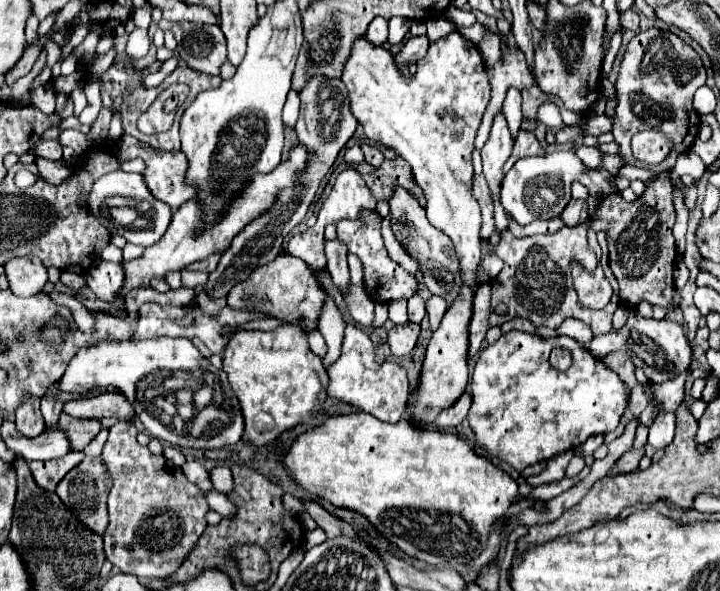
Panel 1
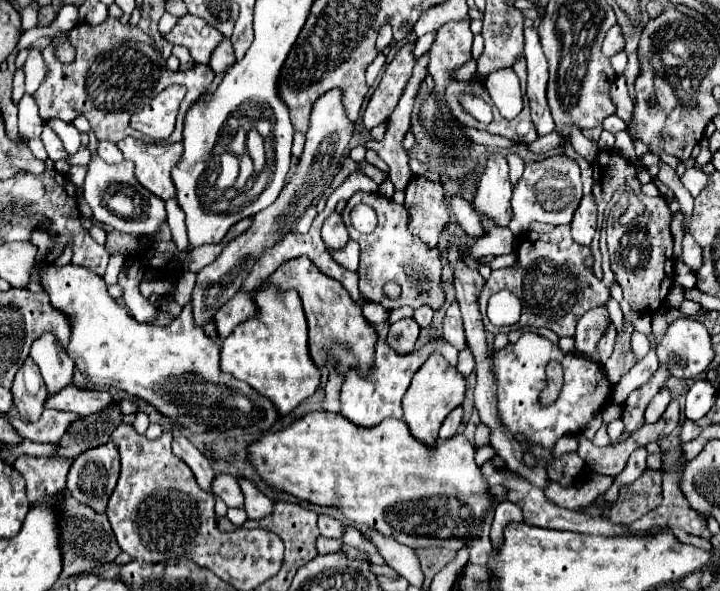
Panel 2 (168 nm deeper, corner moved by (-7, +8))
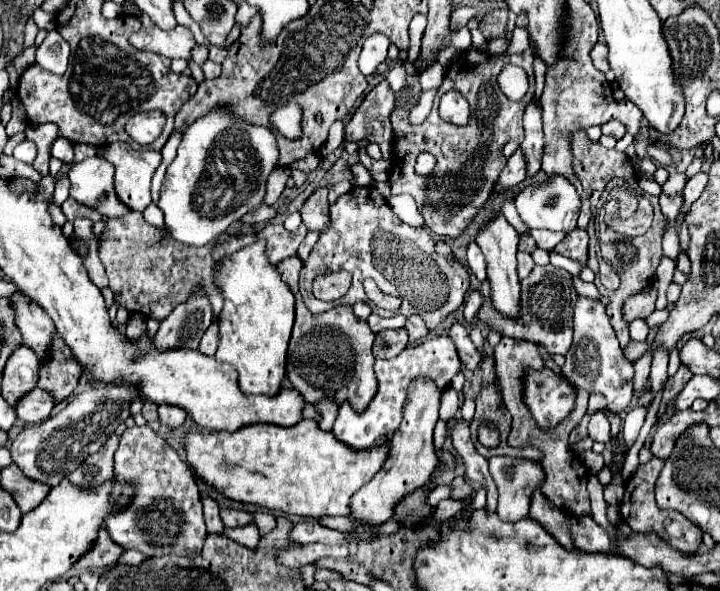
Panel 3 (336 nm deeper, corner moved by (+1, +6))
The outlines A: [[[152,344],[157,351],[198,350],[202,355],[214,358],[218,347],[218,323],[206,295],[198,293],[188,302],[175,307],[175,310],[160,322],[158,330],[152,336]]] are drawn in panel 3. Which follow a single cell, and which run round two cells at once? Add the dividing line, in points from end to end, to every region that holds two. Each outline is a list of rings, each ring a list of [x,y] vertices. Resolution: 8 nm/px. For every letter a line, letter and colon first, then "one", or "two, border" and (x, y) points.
A: two, border (215, 319), (201, 335), (197, 346), (198, 349)

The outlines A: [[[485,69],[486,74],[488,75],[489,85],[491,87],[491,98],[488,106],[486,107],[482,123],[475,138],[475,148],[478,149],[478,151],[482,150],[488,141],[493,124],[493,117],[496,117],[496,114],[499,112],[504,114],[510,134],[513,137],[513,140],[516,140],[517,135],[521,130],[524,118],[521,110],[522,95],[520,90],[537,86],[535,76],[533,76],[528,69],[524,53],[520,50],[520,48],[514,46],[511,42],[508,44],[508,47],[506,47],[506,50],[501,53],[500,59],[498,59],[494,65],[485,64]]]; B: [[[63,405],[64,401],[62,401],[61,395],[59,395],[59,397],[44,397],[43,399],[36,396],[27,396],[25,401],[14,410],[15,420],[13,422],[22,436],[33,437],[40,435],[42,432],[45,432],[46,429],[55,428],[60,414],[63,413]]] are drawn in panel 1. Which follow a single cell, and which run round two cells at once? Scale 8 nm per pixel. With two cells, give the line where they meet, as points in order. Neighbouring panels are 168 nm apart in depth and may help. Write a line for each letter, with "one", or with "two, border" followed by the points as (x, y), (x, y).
A: two, border (519, 90), (512, 86), (506, 92), (501, 102), (501, 111)
B: two, border (41, 399), (39, 401), (39, 411), (46, 428)

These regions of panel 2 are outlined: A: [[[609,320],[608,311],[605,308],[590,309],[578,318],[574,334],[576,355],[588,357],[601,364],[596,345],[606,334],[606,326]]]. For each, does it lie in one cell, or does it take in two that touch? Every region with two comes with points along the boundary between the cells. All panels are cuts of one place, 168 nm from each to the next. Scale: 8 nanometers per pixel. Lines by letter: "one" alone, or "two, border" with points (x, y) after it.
A: one

